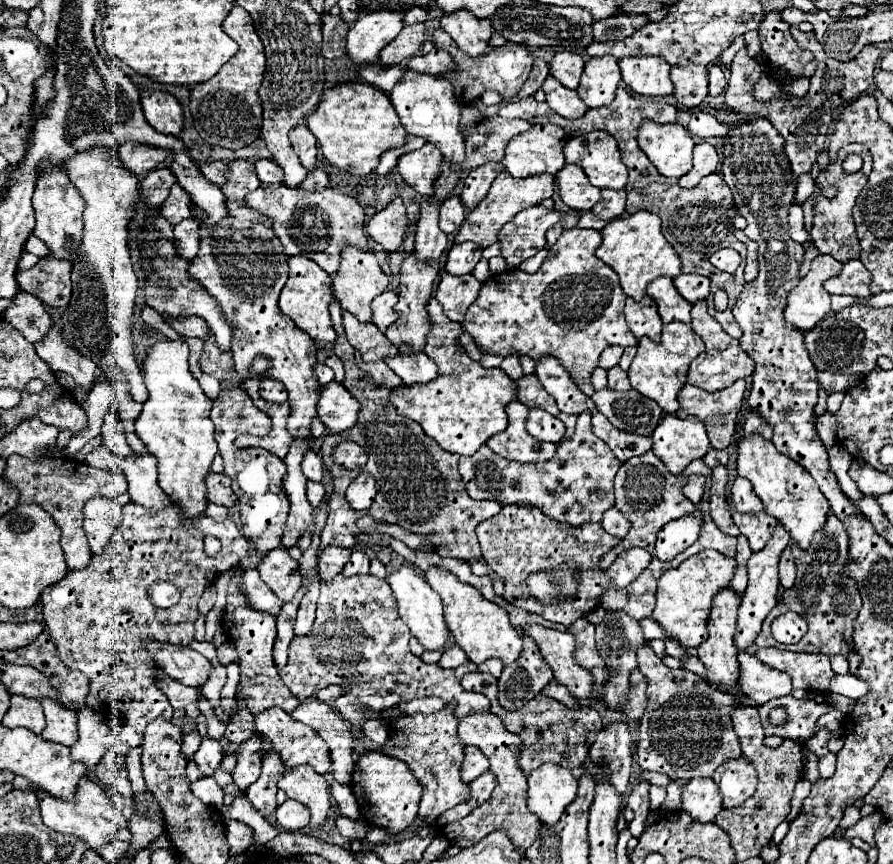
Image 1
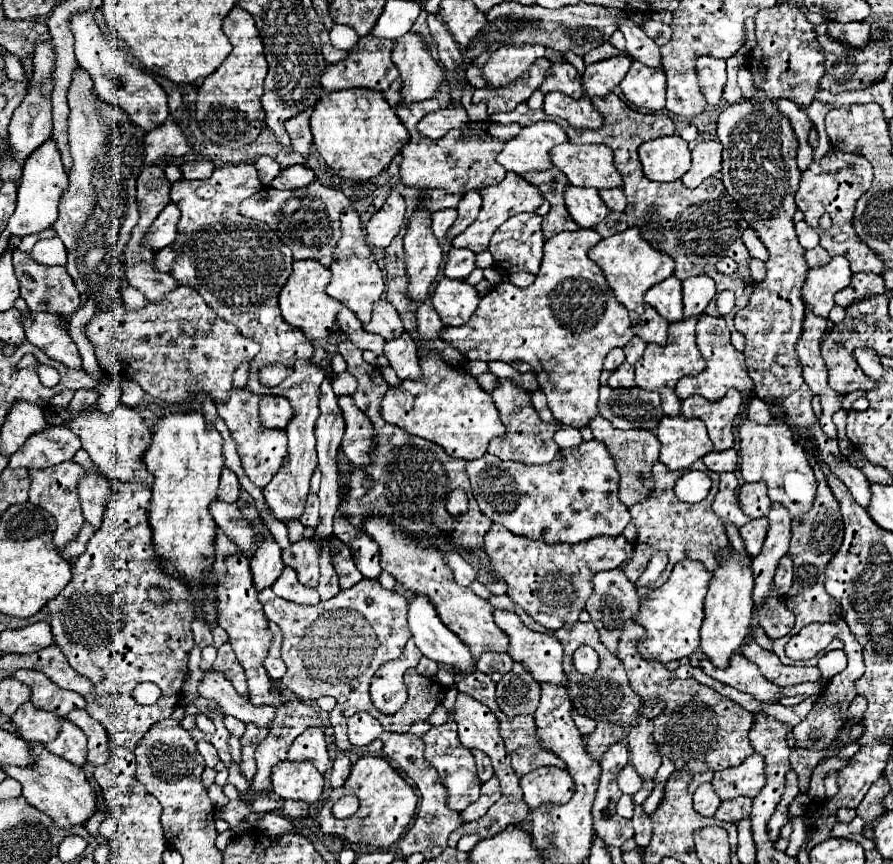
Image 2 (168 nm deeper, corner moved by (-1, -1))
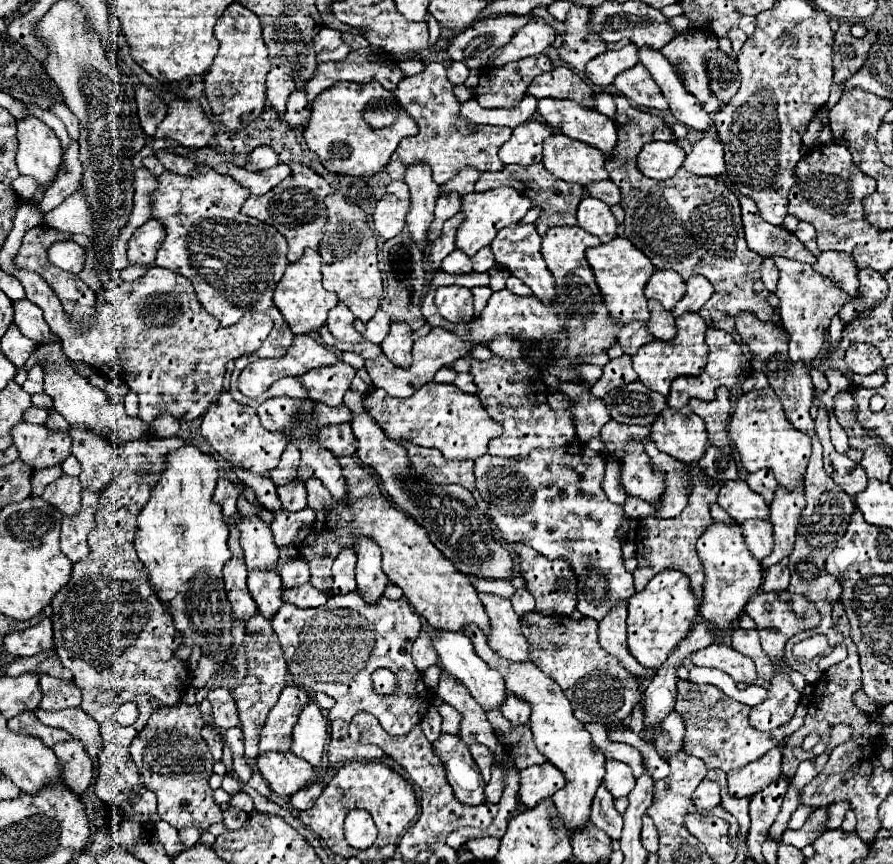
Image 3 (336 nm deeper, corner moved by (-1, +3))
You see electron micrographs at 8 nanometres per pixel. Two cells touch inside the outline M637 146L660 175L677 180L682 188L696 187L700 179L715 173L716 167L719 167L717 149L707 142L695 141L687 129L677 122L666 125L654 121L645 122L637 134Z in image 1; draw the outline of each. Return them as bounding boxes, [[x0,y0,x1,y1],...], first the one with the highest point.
[[637,121,696,180],[678,141,719,189]]

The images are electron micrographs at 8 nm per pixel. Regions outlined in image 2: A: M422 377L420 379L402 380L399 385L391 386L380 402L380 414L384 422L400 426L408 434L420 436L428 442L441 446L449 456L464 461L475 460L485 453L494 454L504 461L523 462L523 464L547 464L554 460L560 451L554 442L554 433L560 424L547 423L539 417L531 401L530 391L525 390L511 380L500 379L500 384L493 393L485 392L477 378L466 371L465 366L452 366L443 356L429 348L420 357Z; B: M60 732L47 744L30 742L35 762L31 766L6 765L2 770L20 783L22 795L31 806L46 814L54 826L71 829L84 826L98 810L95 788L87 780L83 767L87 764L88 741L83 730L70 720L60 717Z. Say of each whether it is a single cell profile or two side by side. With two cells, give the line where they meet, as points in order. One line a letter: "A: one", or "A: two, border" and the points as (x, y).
A: two, border (491, 393), (490, 396), (505, 430), (503, 435), (495, 436), (488, 442), (488, 452)
B: two, border (44, 744), (43, 746), (48, 751), (82, 767)

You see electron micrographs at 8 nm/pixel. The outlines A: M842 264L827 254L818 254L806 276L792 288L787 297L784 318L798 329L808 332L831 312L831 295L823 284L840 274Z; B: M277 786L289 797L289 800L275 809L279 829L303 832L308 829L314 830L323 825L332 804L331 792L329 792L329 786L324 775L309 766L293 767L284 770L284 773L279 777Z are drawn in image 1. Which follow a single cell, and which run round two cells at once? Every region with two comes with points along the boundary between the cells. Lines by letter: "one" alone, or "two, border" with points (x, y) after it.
A: one
B: two, border (289, 799), (294, 798), (308, 810), (310, 816), (308, 820), (309, 828)

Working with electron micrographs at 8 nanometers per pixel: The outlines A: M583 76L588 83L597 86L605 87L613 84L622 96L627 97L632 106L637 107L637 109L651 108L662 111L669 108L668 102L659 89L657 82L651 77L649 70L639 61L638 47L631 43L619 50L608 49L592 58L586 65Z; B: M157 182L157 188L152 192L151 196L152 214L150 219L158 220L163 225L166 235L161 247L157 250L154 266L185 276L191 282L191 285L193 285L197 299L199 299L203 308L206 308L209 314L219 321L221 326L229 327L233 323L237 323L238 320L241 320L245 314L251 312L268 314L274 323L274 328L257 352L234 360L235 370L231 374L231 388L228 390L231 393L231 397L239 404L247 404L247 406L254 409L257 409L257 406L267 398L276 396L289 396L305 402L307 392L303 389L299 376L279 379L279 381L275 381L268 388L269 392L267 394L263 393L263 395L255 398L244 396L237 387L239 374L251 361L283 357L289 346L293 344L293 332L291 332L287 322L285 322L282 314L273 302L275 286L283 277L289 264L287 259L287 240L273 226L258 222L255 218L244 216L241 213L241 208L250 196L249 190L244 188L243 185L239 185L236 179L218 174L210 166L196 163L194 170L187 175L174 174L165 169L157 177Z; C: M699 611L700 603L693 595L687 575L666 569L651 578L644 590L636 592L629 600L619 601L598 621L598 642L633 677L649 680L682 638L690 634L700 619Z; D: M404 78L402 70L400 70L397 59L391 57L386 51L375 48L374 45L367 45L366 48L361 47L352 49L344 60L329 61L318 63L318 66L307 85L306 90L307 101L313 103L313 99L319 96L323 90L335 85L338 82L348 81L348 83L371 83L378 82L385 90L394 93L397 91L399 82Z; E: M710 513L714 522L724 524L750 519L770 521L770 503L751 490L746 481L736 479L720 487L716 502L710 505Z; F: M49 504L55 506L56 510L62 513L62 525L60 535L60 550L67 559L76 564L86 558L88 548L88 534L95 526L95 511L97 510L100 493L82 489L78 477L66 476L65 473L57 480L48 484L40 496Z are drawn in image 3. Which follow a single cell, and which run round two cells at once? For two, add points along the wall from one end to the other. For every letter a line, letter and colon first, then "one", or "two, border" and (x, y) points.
A: two, border (640, 61), (619, 73), (612, 81), (613, 83)
B: one
C: two, border (626, 601), (625, 632), (627, 649), (641, 665), (646, 668), (652, 668), (655, 671)
D: one
E: two, border (716, 500), (725, 511), (733, 521)
F: two, border (82, 489), (78, 511), (73, 515), (62, 515)

